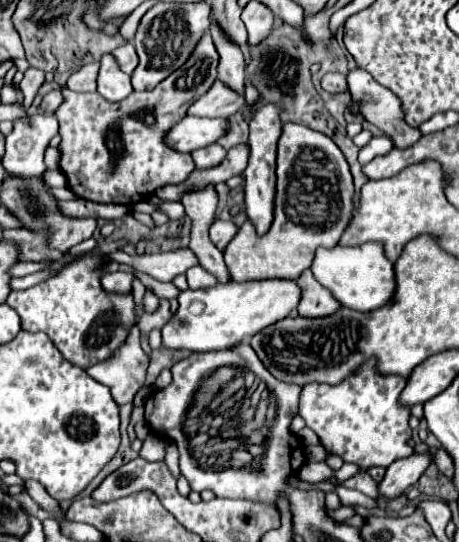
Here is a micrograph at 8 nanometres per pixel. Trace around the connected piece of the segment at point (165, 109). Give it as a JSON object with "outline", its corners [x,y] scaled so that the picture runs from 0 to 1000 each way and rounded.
{"outline":[[[444,63],[440,77],[423,89],[423,100],[414,111],[379,129],[362,148],[353,148],[336,166],[314,170],[288,170],[266,188],[231,188],[218,173],[170,173],[153,162],[135,162],[139,188],[122,203],[122,218],[131,229],[131,310],[139,314],[153,351],[183,369],[218,373],[218,376],[296,376],[309,369],[322,369],[344,347],[366,339],[397,339],[423,314],[423,299],[414,284],[379,280],[357,269],[353,255],[370,232],[388,229],[401,214],[410,196],[436,181],[471,148],[471,122],[475,122],[475,96],[466,89],[466,77],[458,63]]]}

